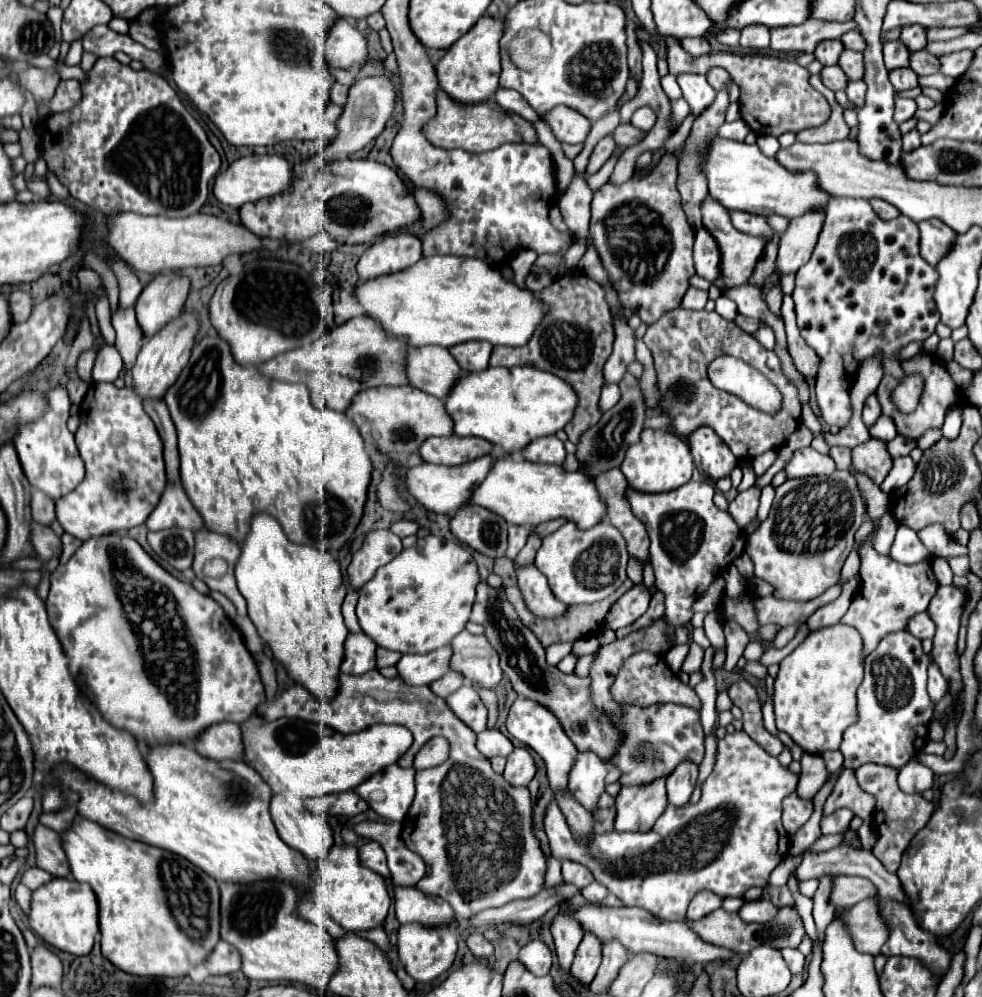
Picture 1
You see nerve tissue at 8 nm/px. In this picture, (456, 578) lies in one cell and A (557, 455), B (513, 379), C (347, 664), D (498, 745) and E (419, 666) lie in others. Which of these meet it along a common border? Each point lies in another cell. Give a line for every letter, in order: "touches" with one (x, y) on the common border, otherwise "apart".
A: apart
B: apart
C: touches (369, 637)
D: apart
E: touches (425, 653)

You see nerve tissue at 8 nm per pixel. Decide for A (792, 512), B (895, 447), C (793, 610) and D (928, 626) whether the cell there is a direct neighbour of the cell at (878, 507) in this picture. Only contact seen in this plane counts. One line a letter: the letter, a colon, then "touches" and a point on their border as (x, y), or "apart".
A: touches (861, 494)
B: apart
C: apart
D: apart

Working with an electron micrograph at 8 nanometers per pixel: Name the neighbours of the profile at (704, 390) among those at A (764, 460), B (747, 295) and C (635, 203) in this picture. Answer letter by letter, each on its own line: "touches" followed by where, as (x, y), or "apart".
A: touches (764, 453)
B: touches (787, 376)
C: touches (663, 314)

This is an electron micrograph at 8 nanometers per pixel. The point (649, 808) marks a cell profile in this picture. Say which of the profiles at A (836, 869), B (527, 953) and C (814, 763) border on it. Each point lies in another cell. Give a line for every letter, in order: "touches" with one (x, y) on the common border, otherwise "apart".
A: apart
B: apart
C: apart

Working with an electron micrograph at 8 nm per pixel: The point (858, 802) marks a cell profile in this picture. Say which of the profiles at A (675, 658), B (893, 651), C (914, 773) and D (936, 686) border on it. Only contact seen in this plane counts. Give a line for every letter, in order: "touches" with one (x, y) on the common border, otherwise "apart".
A: apart
B: touches (850, 768)
C: apart
D: apart

